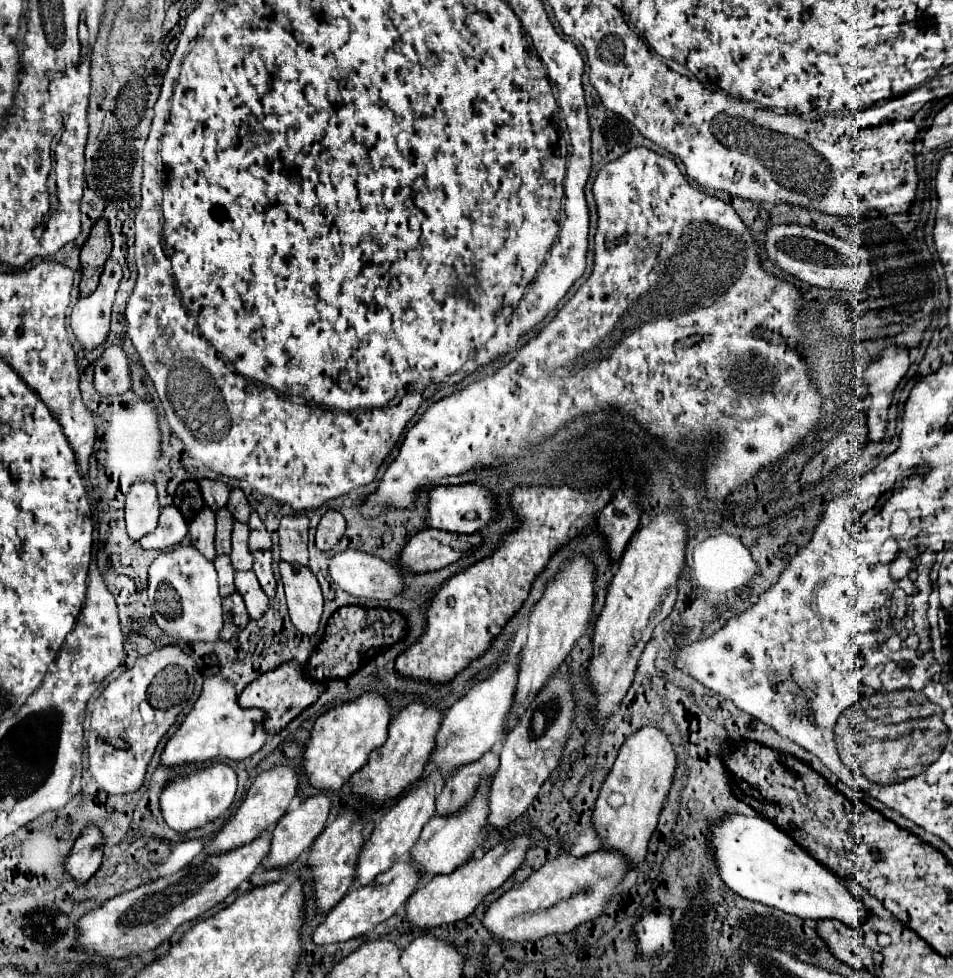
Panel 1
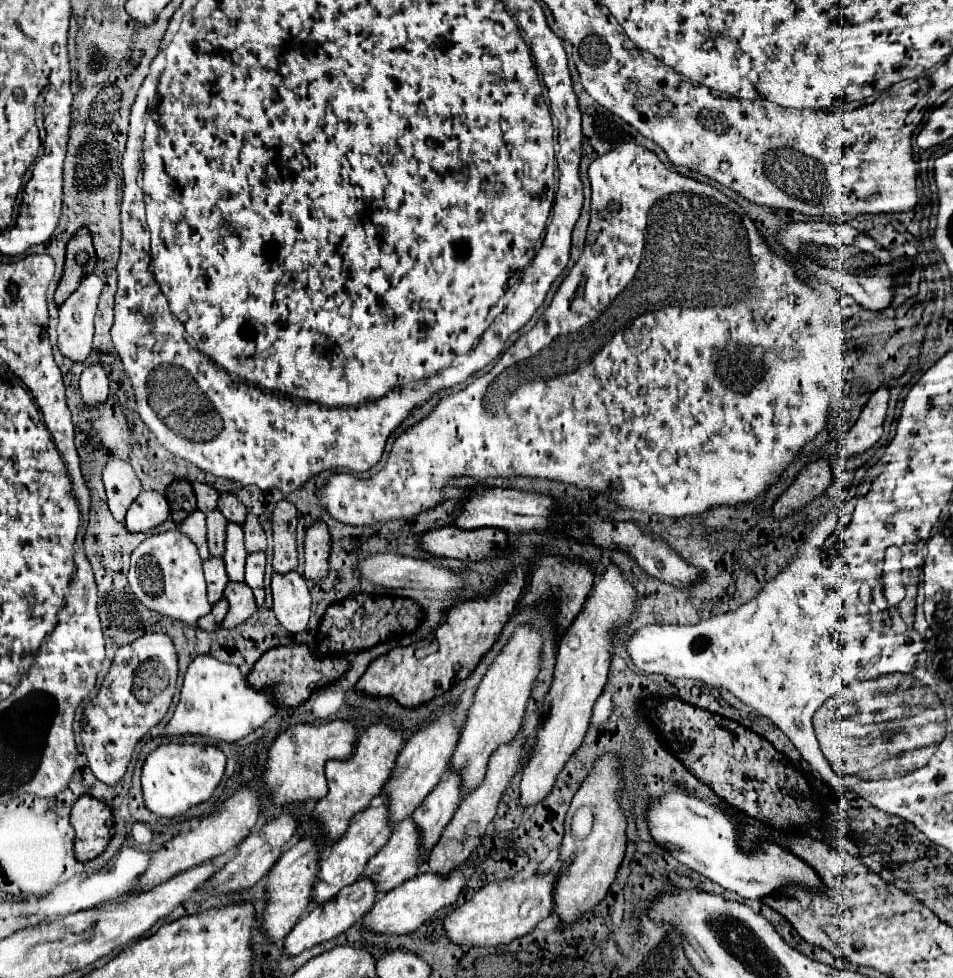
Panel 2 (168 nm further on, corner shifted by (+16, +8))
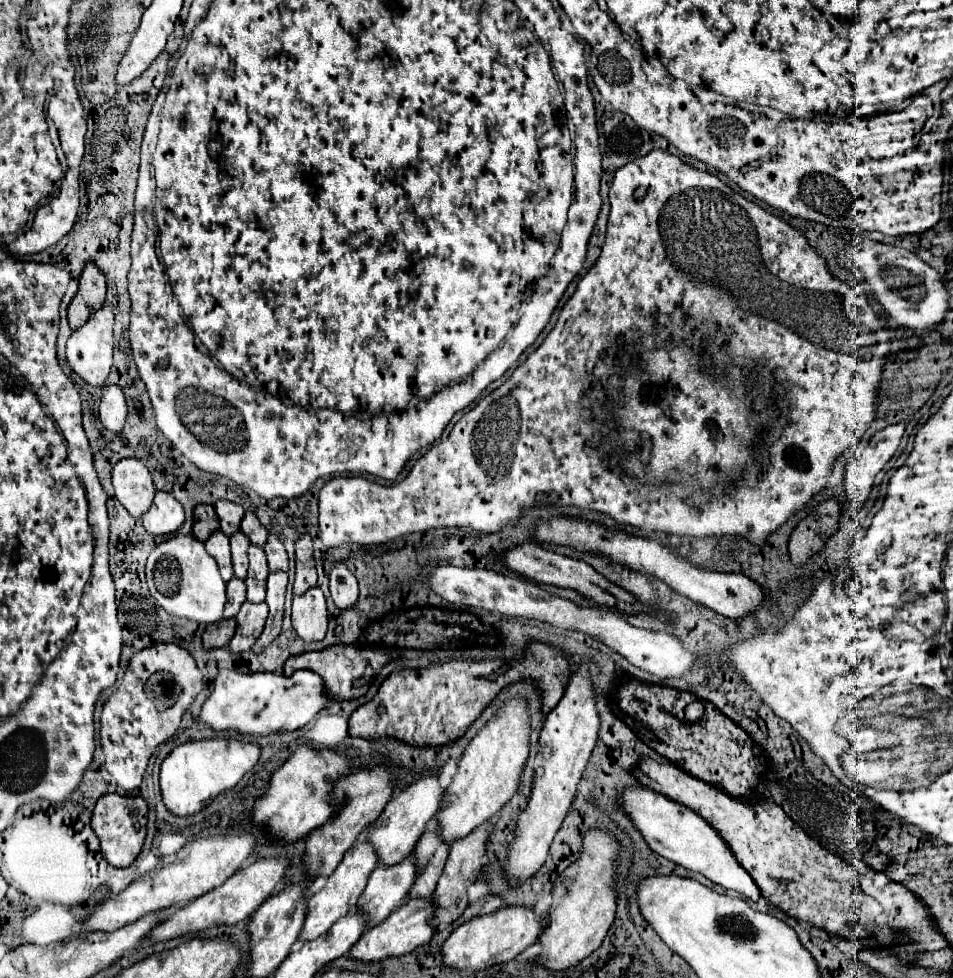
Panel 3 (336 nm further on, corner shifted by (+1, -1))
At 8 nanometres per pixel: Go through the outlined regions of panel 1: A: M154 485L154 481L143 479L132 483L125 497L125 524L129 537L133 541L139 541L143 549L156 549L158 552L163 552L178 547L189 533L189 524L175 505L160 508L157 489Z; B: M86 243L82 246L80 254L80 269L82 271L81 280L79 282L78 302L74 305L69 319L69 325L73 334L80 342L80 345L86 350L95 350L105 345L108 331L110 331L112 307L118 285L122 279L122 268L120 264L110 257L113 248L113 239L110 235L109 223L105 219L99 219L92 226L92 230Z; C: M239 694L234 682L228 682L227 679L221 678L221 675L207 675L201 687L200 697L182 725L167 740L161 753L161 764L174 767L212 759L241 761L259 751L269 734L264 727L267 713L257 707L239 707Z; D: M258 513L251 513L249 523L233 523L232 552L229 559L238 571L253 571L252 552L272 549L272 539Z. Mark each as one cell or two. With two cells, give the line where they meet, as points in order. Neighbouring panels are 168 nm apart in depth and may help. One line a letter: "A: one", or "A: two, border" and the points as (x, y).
A: two, border (161, 509), (155, 527), (138, 540)
B: two, border (110, 257), (104, 264), (96, 287), (89, 294), (81, 297)
C: one
D: two, border (248, 524), (248, 545), (251, 552)

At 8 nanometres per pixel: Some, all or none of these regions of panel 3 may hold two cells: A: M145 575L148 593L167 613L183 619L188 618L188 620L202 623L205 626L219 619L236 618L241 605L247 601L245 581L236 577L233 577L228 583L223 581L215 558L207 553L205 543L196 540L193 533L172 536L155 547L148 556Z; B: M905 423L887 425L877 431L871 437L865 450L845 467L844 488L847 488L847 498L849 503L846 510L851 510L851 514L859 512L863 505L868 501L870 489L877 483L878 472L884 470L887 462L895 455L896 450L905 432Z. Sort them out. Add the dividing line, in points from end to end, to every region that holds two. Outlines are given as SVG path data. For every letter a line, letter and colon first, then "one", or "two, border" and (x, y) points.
A: two, border (226, 583), (225, 601), (222, 618)
B: one

